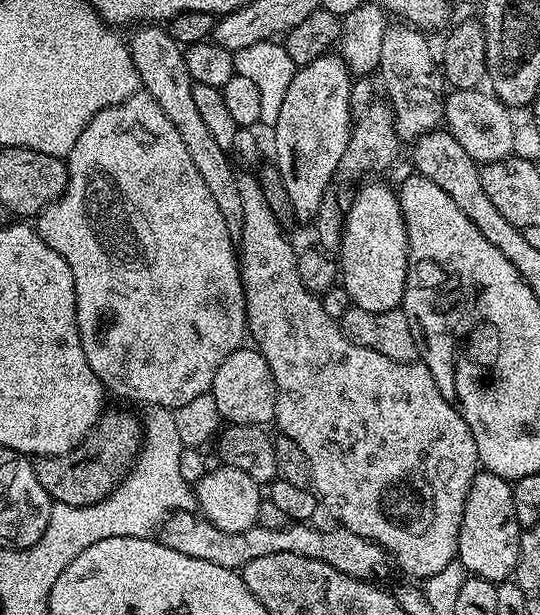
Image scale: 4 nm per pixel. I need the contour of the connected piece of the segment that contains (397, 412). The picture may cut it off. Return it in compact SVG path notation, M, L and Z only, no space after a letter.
M244 173L238 174L239 197L243 200L243 229L239 240L239 266L241 268L241 284L245 286L245 322L247 335L252 346L260 351L261 356L271 365L271 373L275 377L277 386L277 404L275 405L276 430L280 434L291 437L291 441L297 442L307 453L307 461L311 461L311 487L315 492L320 506L325 507L334 515L340 526L351 529L351 533L359 533L359 537L378 543L390 556L397 558L397 563L409 575L414 575L414 580L423 581L431 577L457 558L457 546L459 545L459 529L463 521L463 505L467 501L467 493L471 489L471 481L477 475L479 464L477 450L475 449L475 437L471 429L467 429L467 421L452 403L439 393L439 385L435 385L435 377L426 369L424 362L400 363L393 361L391 357L383 357L383 353L375 353L375 349L355 345L341 332L338 320L332 319L323 309L320 298L314 292L308 291L299 277L297 268L298 252L293 251L289 239L285 236L286 228L271 213L271 205L267 205L267 197L263 197L260 178Z

